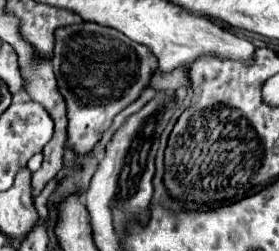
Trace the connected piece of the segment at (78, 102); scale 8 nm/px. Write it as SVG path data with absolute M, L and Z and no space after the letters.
M92 21L58 27L54 37L54 57L50 61L68 109L68 139L78 151L90 153L112 125L112 119L140 97L158 61L150 55L148 47L130 41L120 31Z

